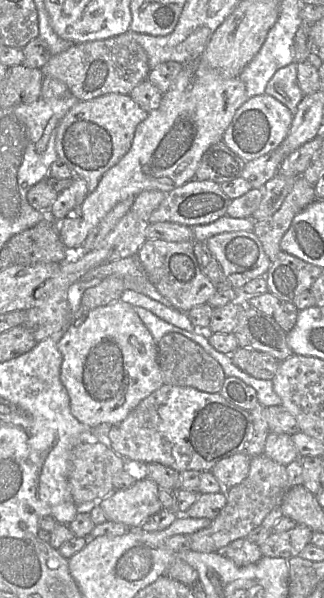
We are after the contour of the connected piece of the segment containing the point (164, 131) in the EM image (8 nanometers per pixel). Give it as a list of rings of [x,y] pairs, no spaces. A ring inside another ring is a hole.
[[[200,60],[183,65],[175,81],[162,95],[159,107],[149,112],[147,118],[137,125],[132,145],[120,161],[104,173],[96,189],[89,193],[75,213],[62,220],[56,220],[58,235],[68,249],[79,249],[90,231],[119,202],[135,197],[142,191],[160,190],[165,193],[195,179],[196,170],[203,154],[214,144],[223,140],[236,110],[249,99],[245,84],[239,77],[225,78],[207,67]]]

